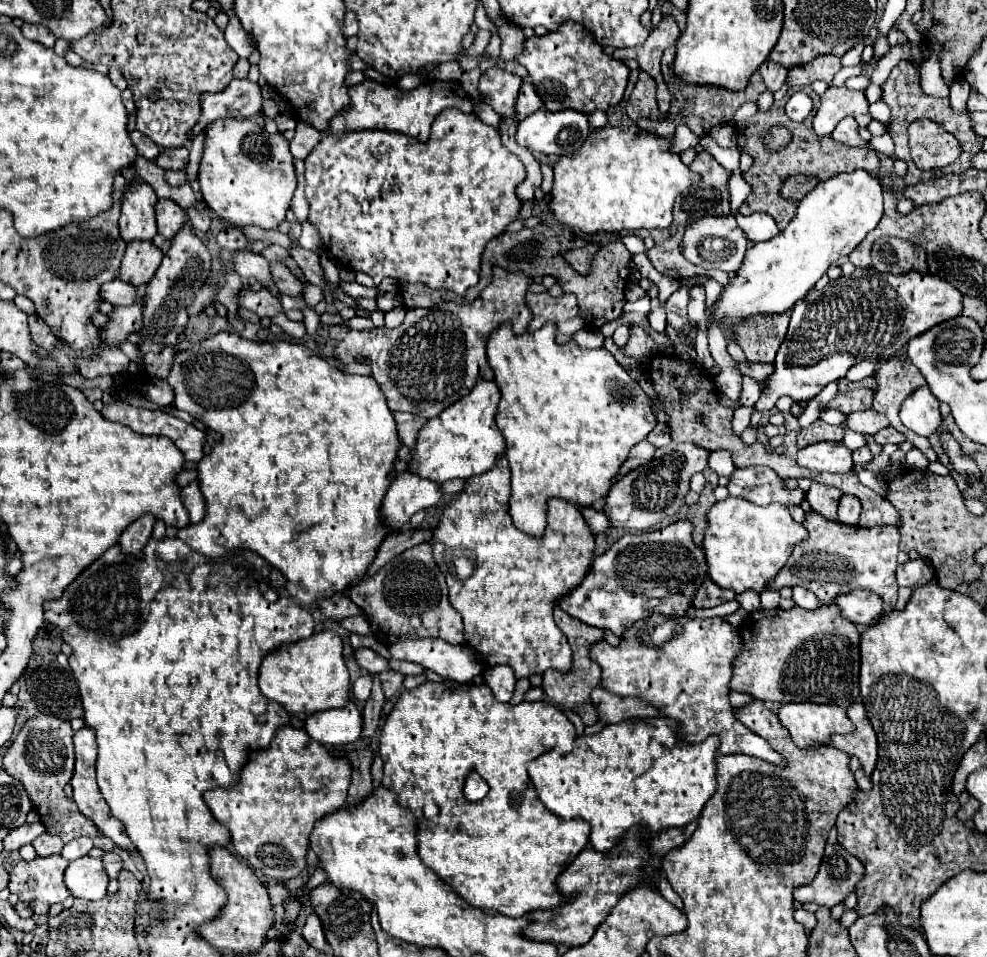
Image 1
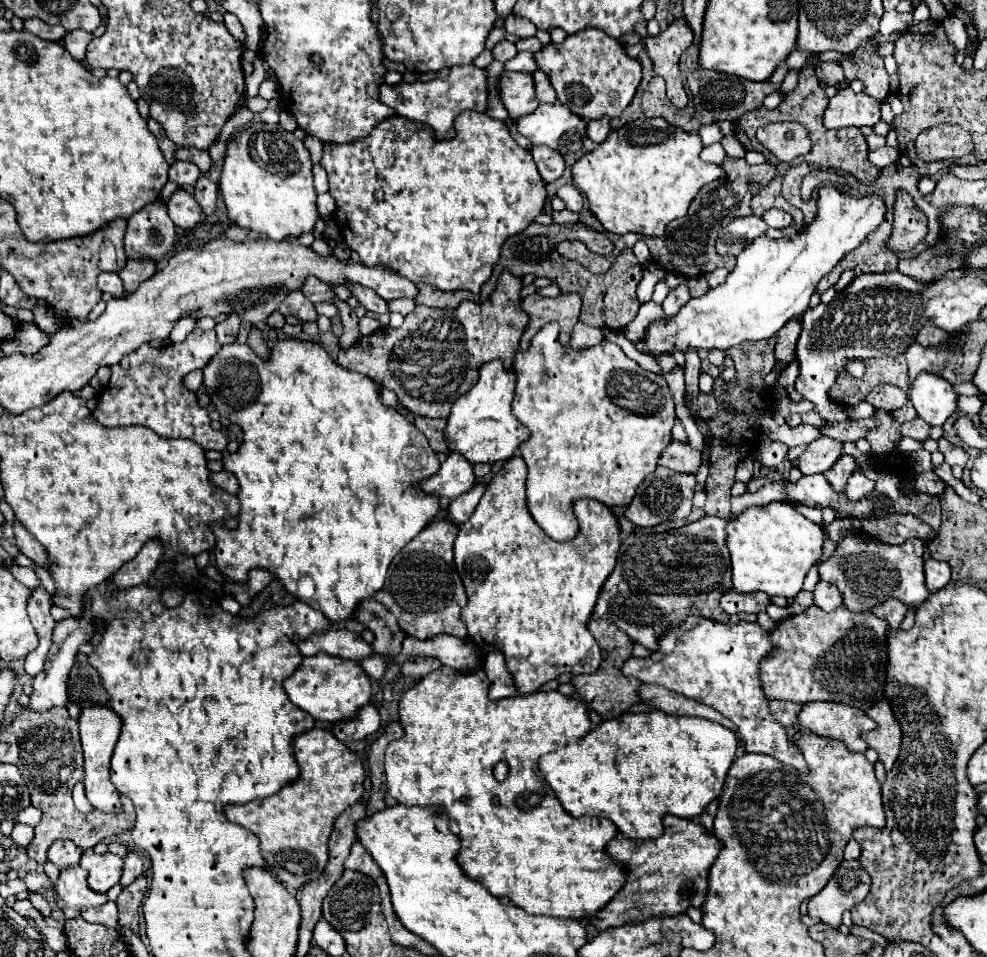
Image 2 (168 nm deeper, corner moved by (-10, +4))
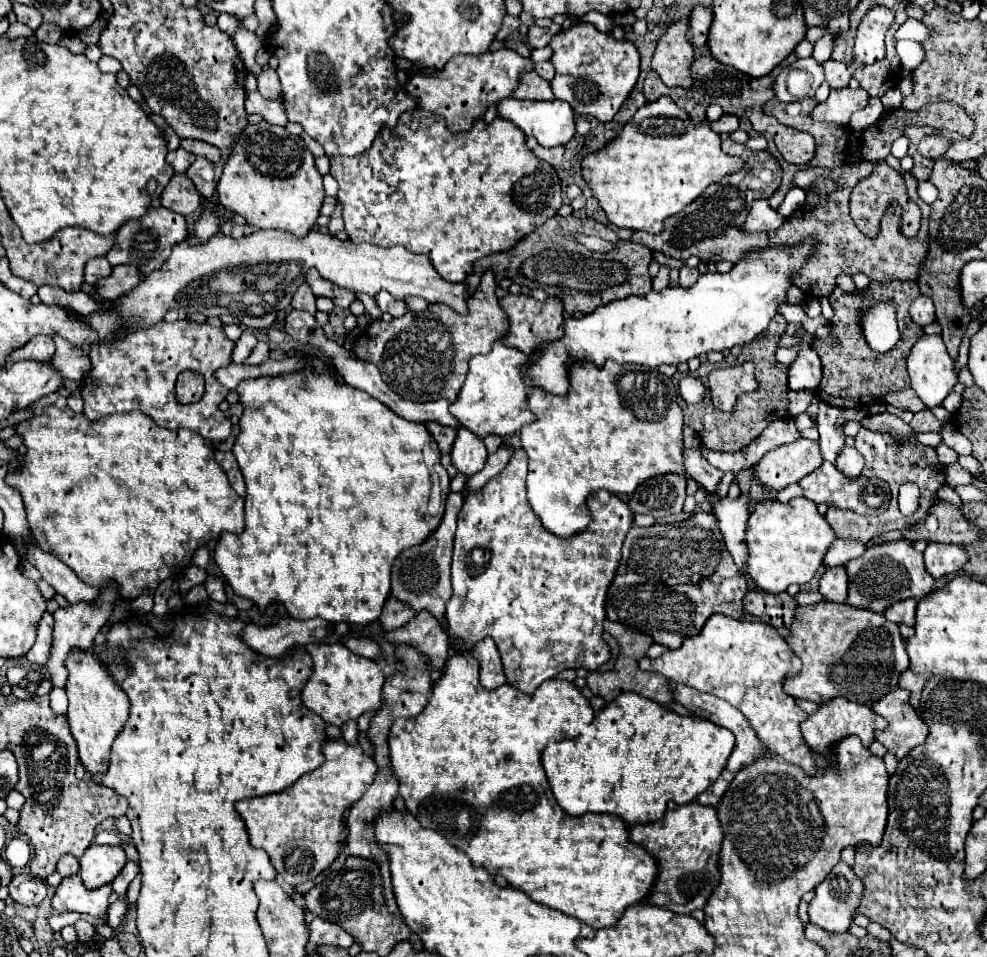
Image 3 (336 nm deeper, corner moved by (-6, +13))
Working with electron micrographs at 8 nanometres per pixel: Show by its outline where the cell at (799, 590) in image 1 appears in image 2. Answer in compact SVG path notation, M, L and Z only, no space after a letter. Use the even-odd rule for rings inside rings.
M817 582L815 590L813 590L813 598L815 598L815 606L819 606L825 612L831 612L839 606L843 606L843 596L839 594L839 590L829 584L829 582Z

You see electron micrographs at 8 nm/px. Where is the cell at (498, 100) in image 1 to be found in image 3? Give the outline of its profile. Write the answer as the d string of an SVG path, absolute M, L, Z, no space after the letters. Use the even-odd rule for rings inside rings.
M527 71L519 77L519 85L513 91L513 97L545 101L545 99L553 99L553 91L551 91L551 85L547 81L543 81L535 71Z

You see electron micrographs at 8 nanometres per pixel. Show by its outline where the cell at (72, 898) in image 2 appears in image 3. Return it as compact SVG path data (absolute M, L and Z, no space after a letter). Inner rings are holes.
M79 875L65 877L53 895L53 909L57 911L77 911L91 917L101 917L107 913L107 899L111 895L111 885L97 889L87 889Z

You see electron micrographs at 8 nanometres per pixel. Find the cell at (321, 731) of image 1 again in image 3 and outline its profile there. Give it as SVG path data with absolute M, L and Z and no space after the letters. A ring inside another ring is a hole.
M347 721L347 725L341 727L341 733L343 733L345 743L353 743L353 745L357 745L357 733L359 733L359 729L357 729L357 721Z

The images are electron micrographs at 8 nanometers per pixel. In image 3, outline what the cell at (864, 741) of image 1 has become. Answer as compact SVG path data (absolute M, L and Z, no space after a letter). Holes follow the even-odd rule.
M893 689L883 699L873 703L873 711L889 721L887 729L877 731L875 739L897 759L905 757L911 747L919 745L927 737L927 725L919 719L915 709L909 705L909 693Z

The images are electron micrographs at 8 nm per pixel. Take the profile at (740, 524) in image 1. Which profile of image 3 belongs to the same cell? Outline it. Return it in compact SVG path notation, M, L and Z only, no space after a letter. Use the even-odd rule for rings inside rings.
M795 497L789 503L763 499L749 515L745 531L745 545L749 555L745 559L743 575L753 579L755 587L767 593L781 593L791 583L803 585L811 581L835 537L837 535L825 517L817 513L813 501L807 501L805 497Z

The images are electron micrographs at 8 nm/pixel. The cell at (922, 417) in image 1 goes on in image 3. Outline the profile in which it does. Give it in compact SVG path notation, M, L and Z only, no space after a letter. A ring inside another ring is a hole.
M923 335L917 345L911 349L911 355L907 357L907 371L911 377L911 389L917 393L917 397L925 403L927 409L939 407L943 399L953 391L953 387L959 383L955 361L949 357L945 343L939 335Z

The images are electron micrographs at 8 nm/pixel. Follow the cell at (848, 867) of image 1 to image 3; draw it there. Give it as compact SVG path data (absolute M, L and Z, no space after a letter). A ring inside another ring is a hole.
M843 861L837 863L825 881L815 887L815 897L809 903L809 921L833 933L847 931L859 905L861 891L863 883L853 869Z

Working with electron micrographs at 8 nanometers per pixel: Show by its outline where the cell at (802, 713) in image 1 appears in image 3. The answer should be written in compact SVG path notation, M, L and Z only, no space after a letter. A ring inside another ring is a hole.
M835 697L831 701L821 701L819 709L815 713L807 715L807 719L801 723L801 733L803 733L803 737L805 737L805 741L809 743L811 749L815 749L821 755L829 755L831 745L835 741L847 737L847 735L859 735L863 745L869 747L871 741L873 741L873 731L885 729L885 727L887 727L887 721L881 715L873 713L867 705L853 703L845 697Z

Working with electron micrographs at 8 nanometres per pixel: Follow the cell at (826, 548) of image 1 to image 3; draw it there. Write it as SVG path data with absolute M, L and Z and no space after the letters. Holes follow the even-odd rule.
M895 539L891 543L869 547L861 557L843 565L849 577L849 595L847 603L859 609L869 609L881 613L887 605L909 599L909 597L925 597L933 591L935 579L927 573L923 565L923 553L915 551L913 541L909 539Z

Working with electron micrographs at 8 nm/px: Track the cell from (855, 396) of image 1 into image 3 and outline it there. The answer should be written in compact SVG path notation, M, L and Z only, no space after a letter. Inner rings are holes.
M901 389L901 391L895 391L895 393L885 393L881 399L883 399L883 403L895 405L899 409L909 409L913 413L925 409L925 405L915 397L915 393L911 389Z

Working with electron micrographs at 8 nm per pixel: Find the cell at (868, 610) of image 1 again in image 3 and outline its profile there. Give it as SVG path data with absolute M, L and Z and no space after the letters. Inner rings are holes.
M903 599L903 601L895 601L891 607L887 607L883 611L887 621L893 623L905 623L911 625L915 623L915 607L917 607L917 599Z

